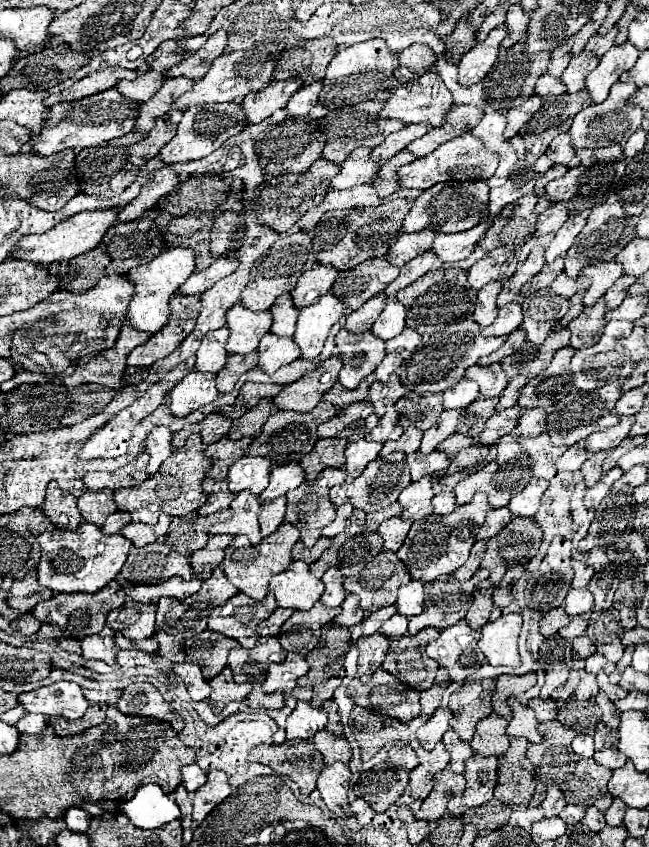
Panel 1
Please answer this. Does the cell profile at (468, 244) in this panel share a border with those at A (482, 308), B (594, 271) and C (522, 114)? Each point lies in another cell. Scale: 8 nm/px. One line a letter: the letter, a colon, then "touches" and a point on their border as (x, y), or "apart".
A: apart
B: apart
C: apart

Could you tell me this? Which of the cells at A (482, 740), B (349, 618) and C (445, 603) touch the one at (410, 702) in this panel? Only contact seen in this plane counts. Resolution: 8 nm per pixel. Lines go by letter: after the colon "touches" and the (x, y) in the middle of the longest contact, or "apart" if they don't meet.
A: apart
B: apart
C: apart

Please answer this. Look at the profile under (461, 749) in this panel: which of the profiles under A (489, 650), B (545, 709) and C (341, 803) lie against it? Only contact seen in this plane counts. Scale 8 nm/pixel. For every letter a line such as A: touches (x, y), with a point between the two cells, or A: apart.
A: apart
B: apart
C: apart

